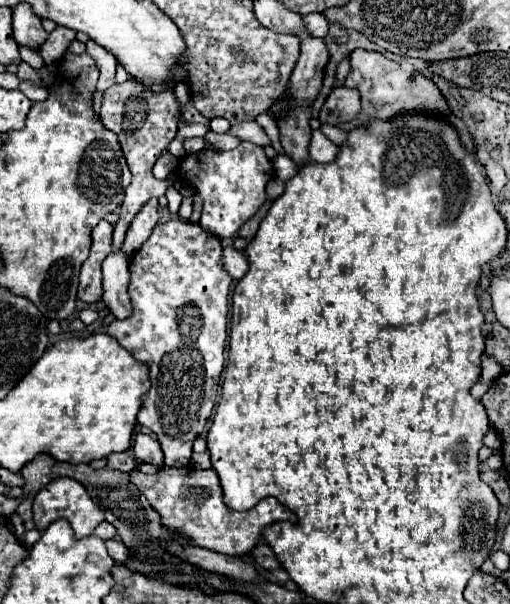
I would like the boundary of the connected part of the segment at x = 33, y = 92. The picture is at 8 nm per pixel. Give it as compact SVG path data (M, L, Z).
M21 82L21 88L19 88L31 102L39 102L39 100L47 100L47 90L45 88L37 88L37 86L33 86L33 84L29 84L29 82Z

